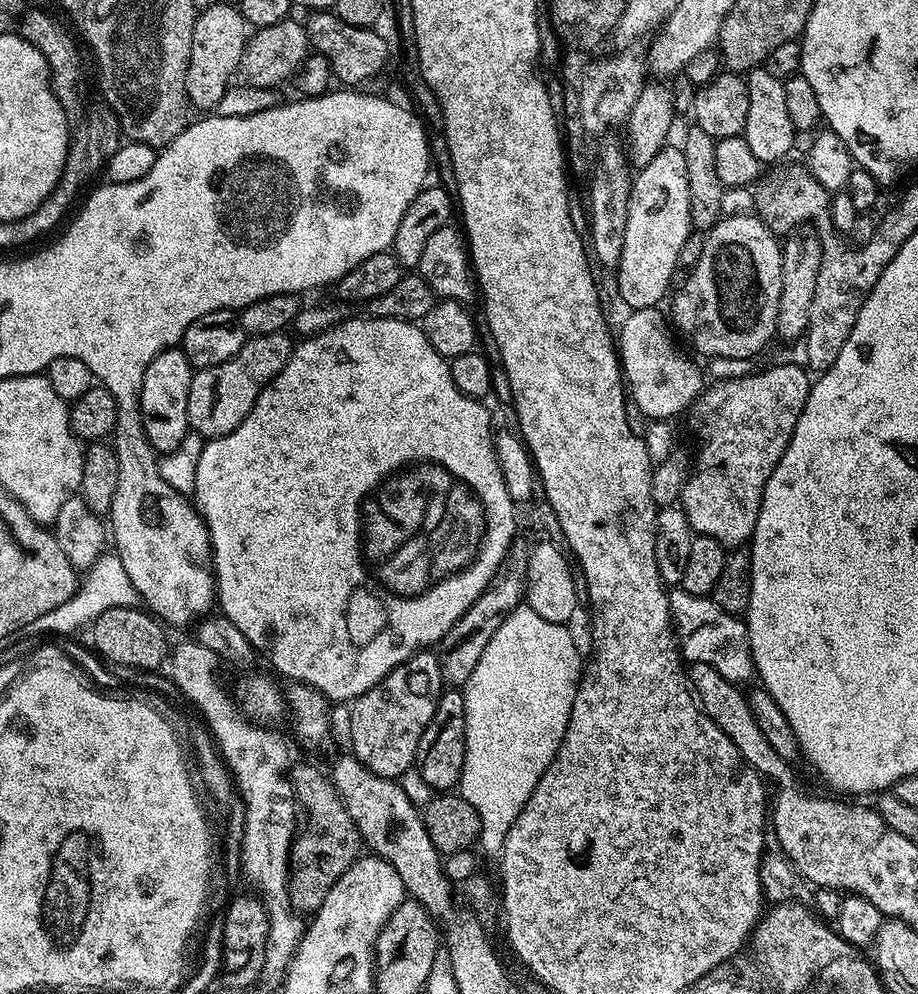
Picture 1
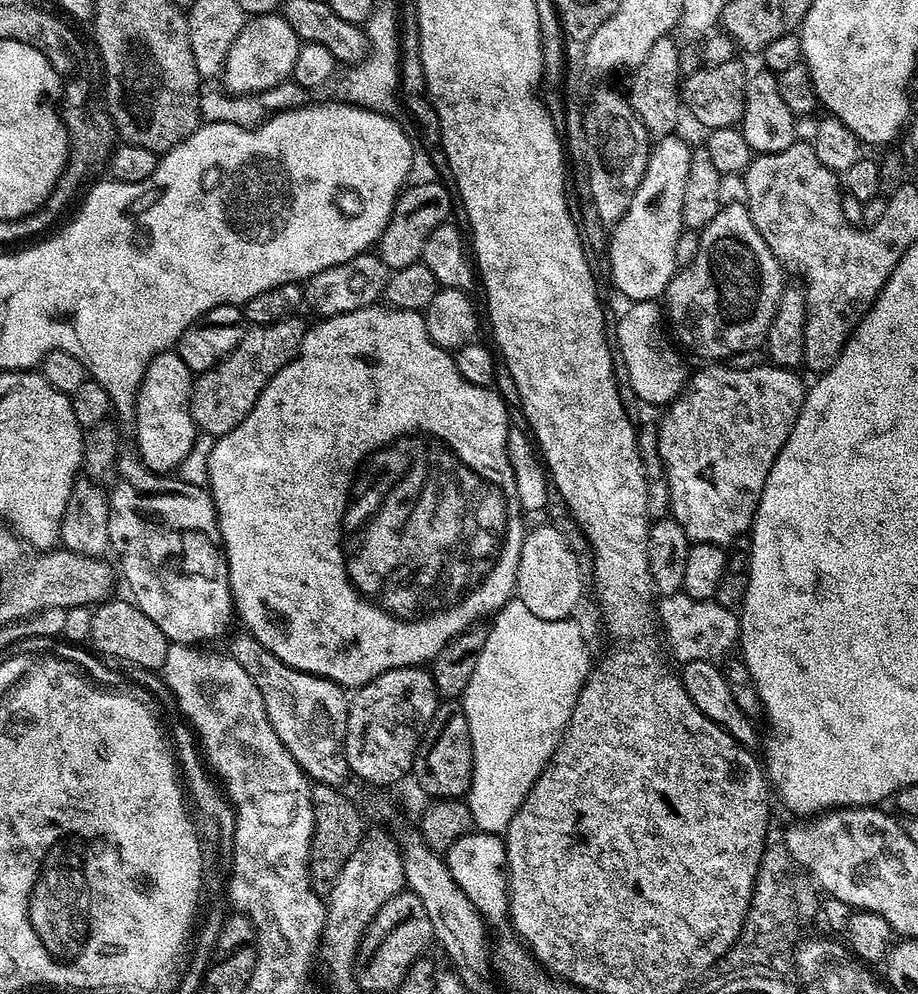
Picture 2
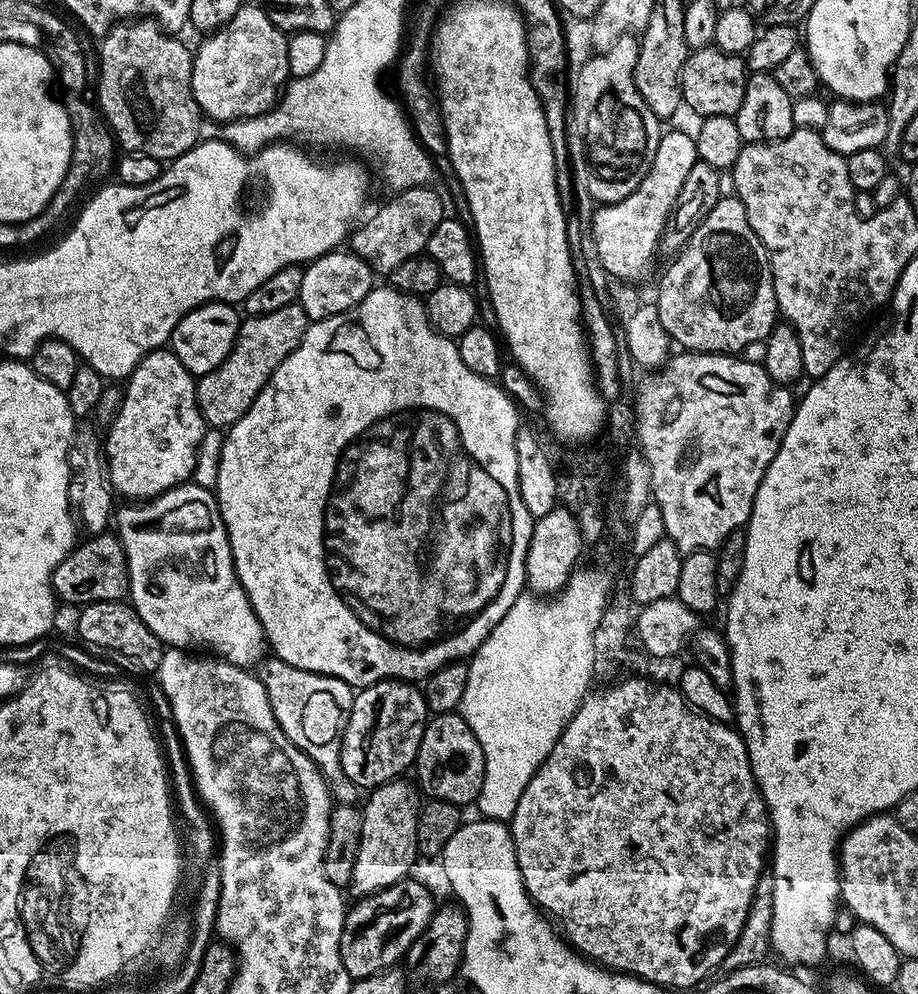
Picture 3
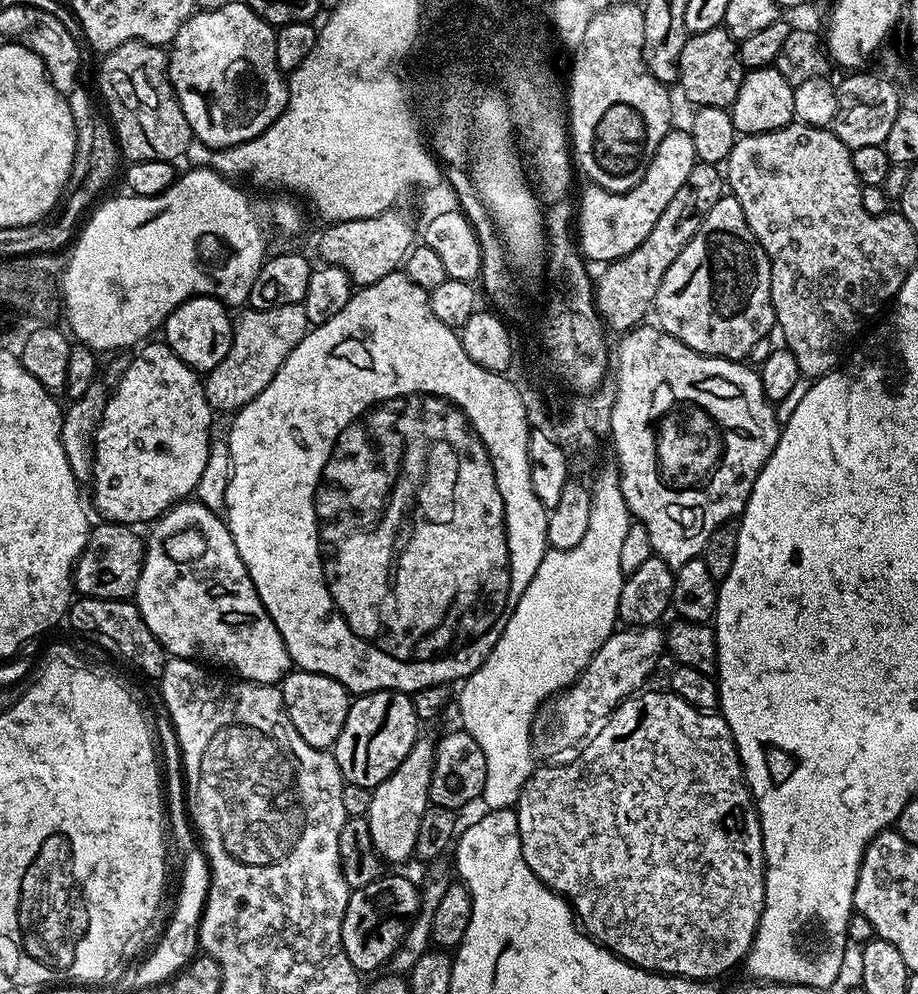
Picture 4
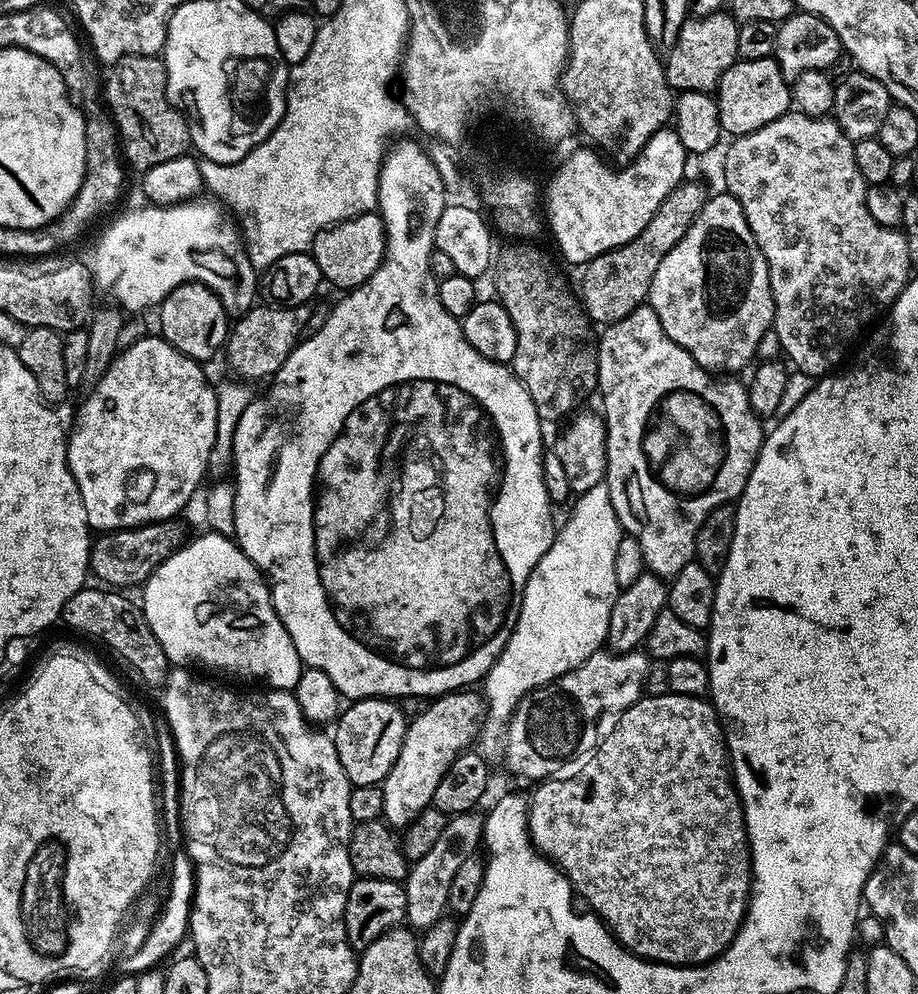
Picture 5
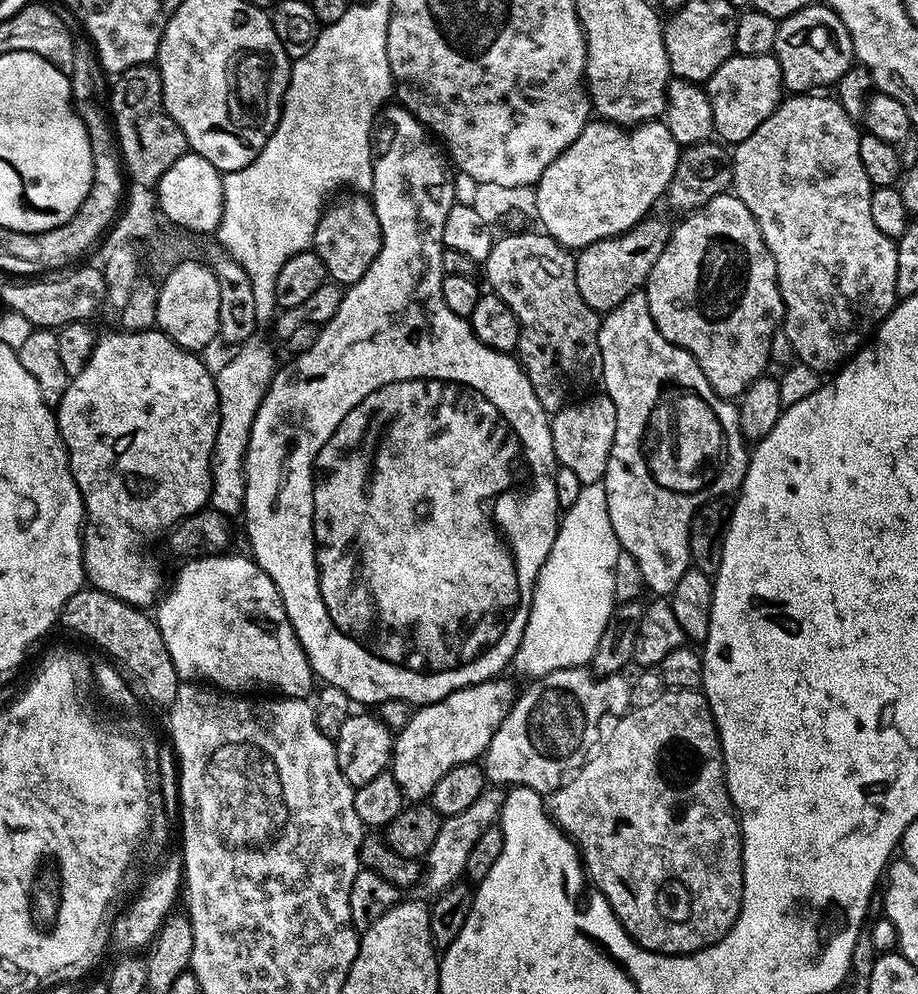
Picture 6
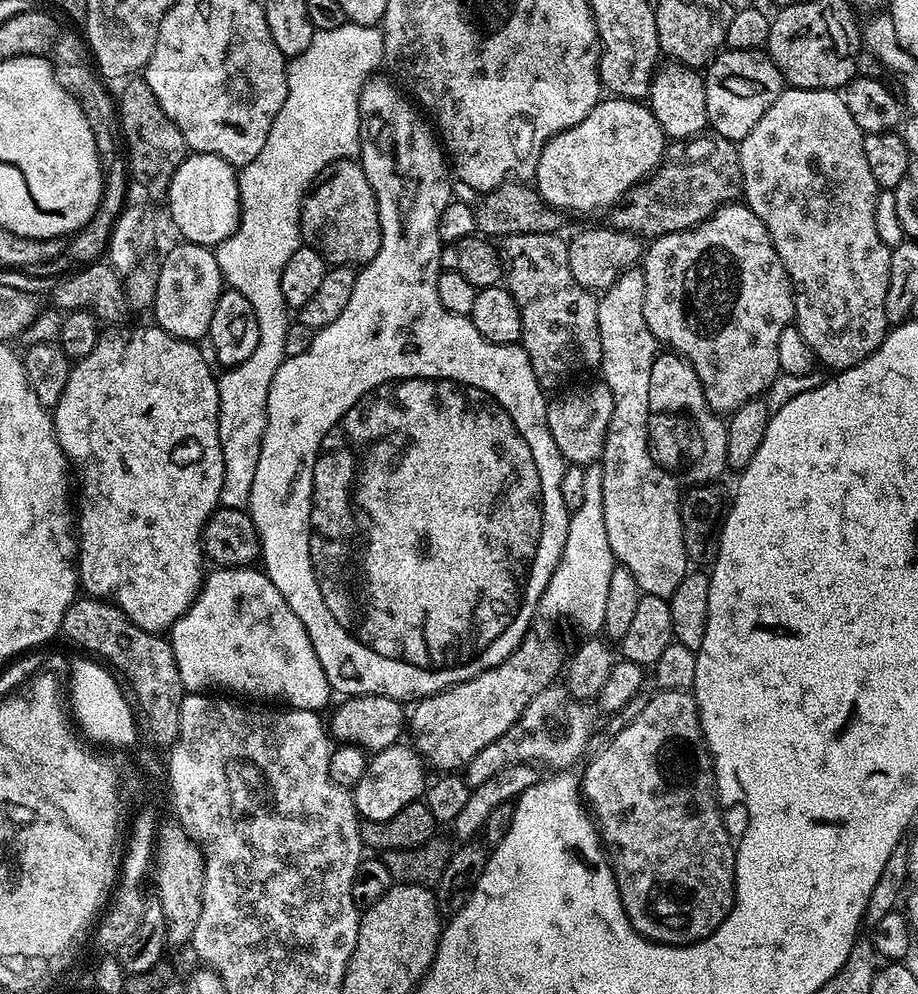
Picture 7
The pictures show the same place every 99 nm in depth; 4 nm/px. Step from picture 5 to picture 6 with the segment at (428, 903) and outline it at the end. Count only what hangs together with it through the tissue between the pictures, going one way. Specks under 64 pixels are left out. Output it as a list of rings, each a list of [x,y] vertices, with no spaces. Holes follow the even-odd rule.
[[[485,787],[484,792],[478,794],[478,799],[467,810],[462,810],[462,814],[441,819],[438,838],[434,838],[434,846],[430,846],[426,863],[422,868],[422,888],[432,892],[431,894],[439,894],[445,892],[451,884],[457,883],[465,875],[470,850],[477,844],[478,838],[486,832],[487,828],[499,821],[505,795],[503,787]]]

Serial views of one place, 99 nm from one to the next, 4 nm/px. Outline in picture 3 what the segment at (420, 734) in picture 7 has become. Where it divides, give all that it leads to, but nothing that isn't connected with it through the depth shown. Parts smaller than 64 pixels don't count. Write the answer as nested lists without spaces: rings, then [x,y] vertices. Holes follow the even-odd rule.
[[[397,778],[391,780],[389,784],[381,784],[379,788],[371,789],[367,793],[368,801],[363,801],[362,804],[362,834],[360,835],[360,845],[358,846],[358,858],[354,862],[354,870],[352,871],[352,882],[350,885],[350,892],[353,892],[353,897],[359,898],[361,896],[369,896],[370,894],[374,894],[378,890],[382,890],[386,886],[394,886],[394,882],[398,882],[399,880],[405,879],[409,875],[408,872],[412,868],[412,863],[415,860],[418,860],[418,853],[416,851],[416,827],[418,826],[418,800],[415,800],[412,797],[412,788],[413,785],[411,783],[403,784],[405,781],[403,779]]]

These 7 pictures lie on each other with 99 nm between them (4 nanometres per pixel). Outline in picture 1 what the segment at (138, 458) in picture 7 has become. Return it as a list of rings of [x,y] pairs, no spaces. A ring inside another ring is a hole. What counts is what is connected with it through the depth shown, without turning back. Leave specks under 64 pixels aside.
[[[179,347],[166,349],[152,359],[150,366],[146,366],[146,378],[142,378],[139,409],[144,419],[146,438],[157,453],[173,452],[178,442],[182,442],[184,435],[190,431],[188,403],[193,375],[193,366]]]

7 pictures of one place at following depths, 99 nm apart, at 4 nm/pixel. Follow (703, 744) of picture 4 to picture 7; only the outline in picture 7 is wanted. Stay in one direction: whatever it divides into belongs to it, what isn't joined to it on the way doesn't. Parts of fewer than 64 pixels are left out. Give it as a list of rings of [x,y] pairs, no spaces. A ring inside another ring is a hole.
[[[661,692],[655,693],[656,697],[617,734],[613,740],[609,739],[605,743],[604,747],[599,749],[595,753],[596,757],[592,761],[587,761],[588,769],[582,772],[582,796],[586,801],[587,807],[590,809],[591,815],[594,817],[594,823],[596,825],[596,831],[600,834],[600,843],[604,845],[605,853],[608,857],[608,862],[612,866],[612,873],[616,879],[616,885],[618,886],[618,894],[622,898],[622,906],[626,910],[626,914],[630,918],[630,922],[634,926],[634,930],[639,936],[645,936],[648,940],[655,940],[657,944],[697,944],[700,940],[705,940],[708,935],[714,930],[718,930],[718,926],[726,917],[730,914],[732,904],[736,901],[736,844],[734,843],[734,836],[728,833],[728,828],[724,825],[724,816],[722,811],[722,805],[716,794],[716,775],[714,774],[714,766],[712,765],[712,756],[708,753],[708,747],[704,741],[704,735],[702,734],[702,726],[700,725],[700,715],[698,714],[698,706],[696,705],[696,698],[691,692]]]

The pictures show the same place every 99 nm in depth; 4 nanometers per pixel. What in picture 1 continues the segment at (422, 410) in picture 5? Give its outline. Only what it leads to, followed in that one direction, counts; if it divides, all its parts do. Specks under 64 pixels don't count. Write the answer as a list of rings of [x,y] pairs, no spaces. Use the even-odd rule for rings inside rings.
[[[427,462],[417,463],[407,470],[401,470],[385,479],[384,483],[364,501],[362,505],[362,555],[366,561],[367,567],[381,580],[383,587],[387,591],[405,598],[416,596],[424,592],[427,588],[433,588],[440,580],[447,576],[452,576],[455,572],[465,568],[472,557],[475,556],[477,548],[480,546],[480,540],[484,537],[484,507],[480,505],[480,499],[473,494],[472,489],[461,484],[456,477],[449,474],[441,464],[430,464]]]

